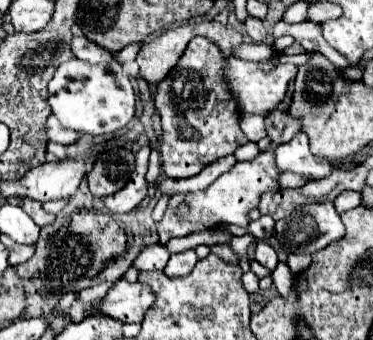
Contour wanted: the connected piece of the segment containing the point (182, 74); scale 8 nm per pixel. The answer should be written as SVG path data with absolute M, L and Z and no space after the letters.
M192 38L180 56L178 64L158 84L156 108L162 116L164 140L160 146L162 172L170 178L190 178L206 164L234 154L234 150L248 142L238 126L238 106L230 100L222 80L224 56L220 48L206 38Z

